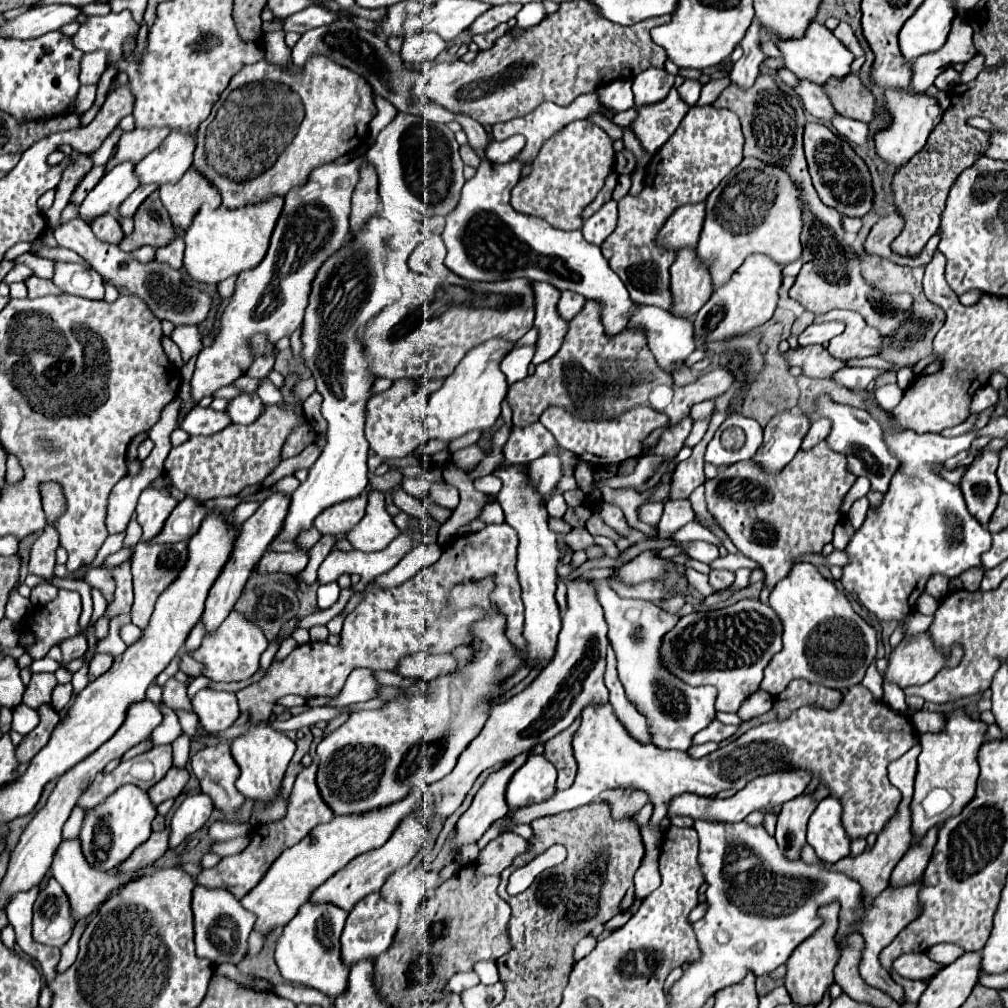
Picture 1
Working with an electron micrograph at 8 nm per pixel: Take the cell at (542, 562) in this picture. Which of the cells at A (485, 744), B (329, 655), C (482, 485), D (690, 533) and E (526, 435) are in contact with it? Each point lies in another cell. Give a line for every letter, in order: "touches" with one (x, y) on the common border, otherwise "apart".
A: touches (557, 640)
B: touches (520, 587)
C: touches (501, 482)
D: apart
E: touches (513, 464)

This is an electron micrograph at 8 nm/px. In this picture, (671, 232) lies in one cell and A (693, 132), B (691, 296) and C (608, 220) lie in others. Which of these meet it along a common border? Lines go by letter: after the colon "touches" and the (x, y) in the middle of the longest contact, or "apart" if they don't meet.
A: touches (665, 223)
B: touches (686, 247)
C: apart

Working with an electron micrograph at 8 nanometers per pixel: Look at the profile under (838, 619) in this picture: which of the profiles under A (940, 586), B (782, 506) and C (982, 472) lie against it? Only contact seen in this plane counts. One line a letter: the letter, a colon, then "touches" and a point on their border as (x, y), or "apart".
A: apart
B: touches (786, 576)
C: apart

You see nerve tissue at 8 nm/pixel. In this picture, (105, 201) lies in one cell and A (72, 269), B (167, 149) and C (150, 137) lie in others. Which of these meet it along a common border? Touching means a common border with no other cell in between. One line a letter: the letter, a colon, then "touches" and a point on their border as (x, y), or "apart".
A: apart
B: touches (136, 174)
C: touches (121, 162)

